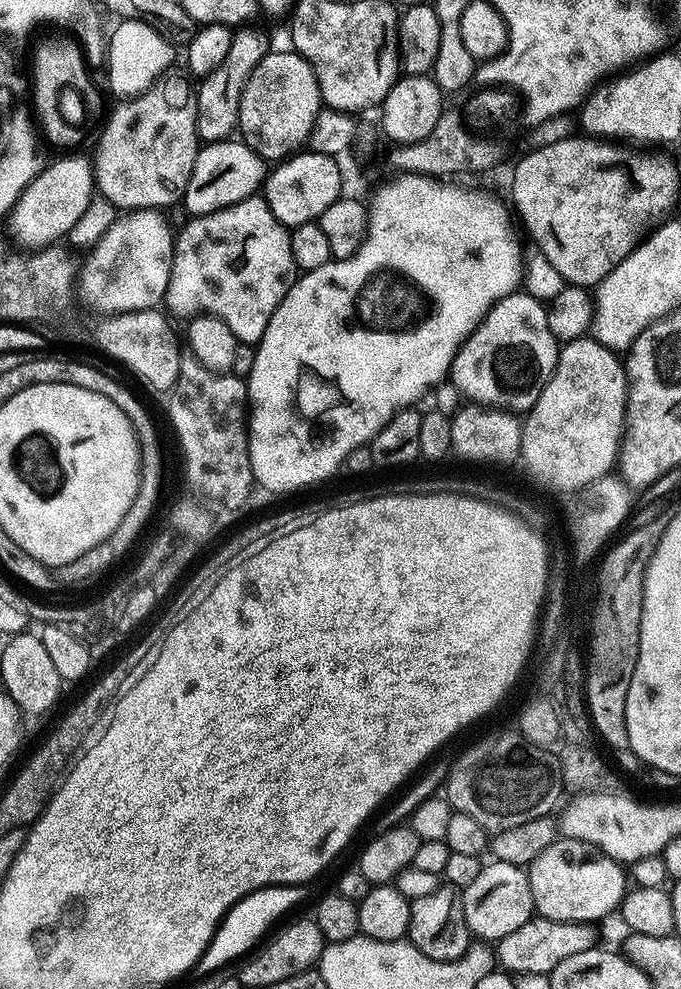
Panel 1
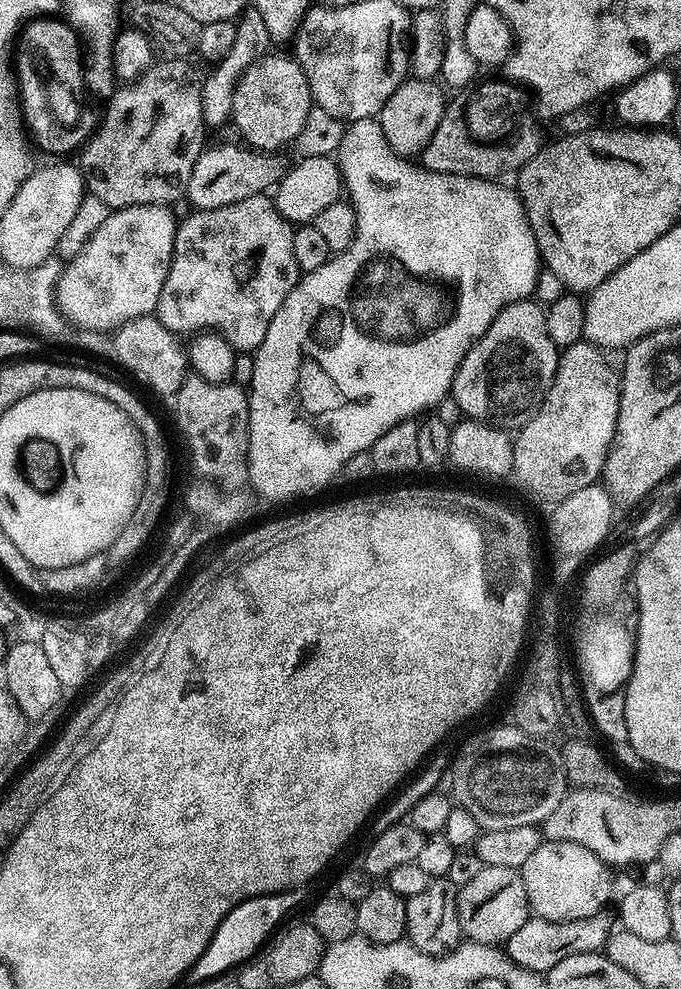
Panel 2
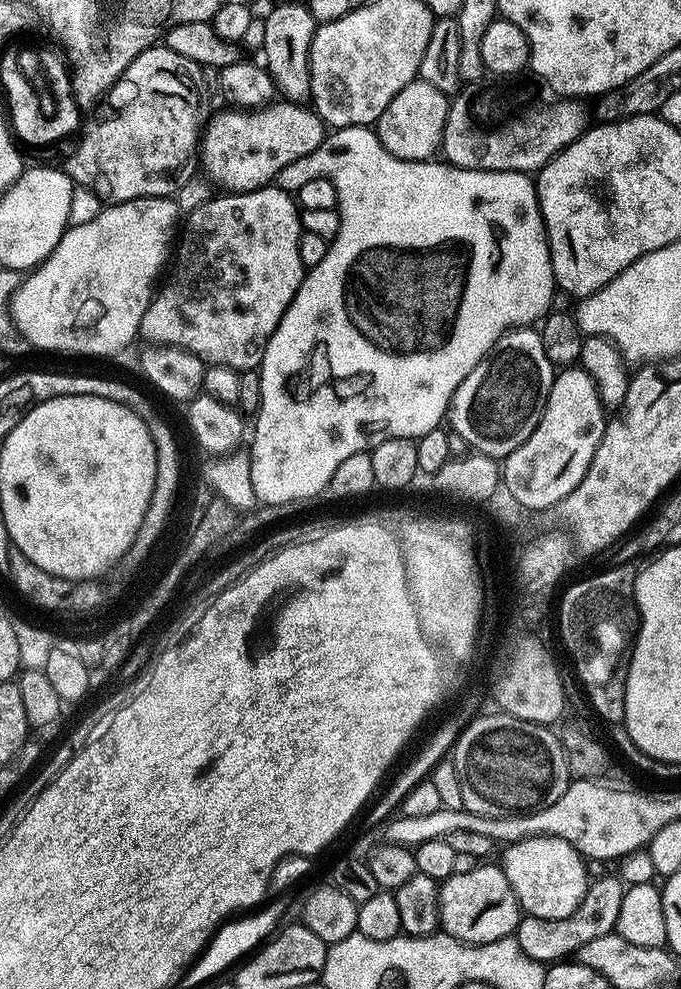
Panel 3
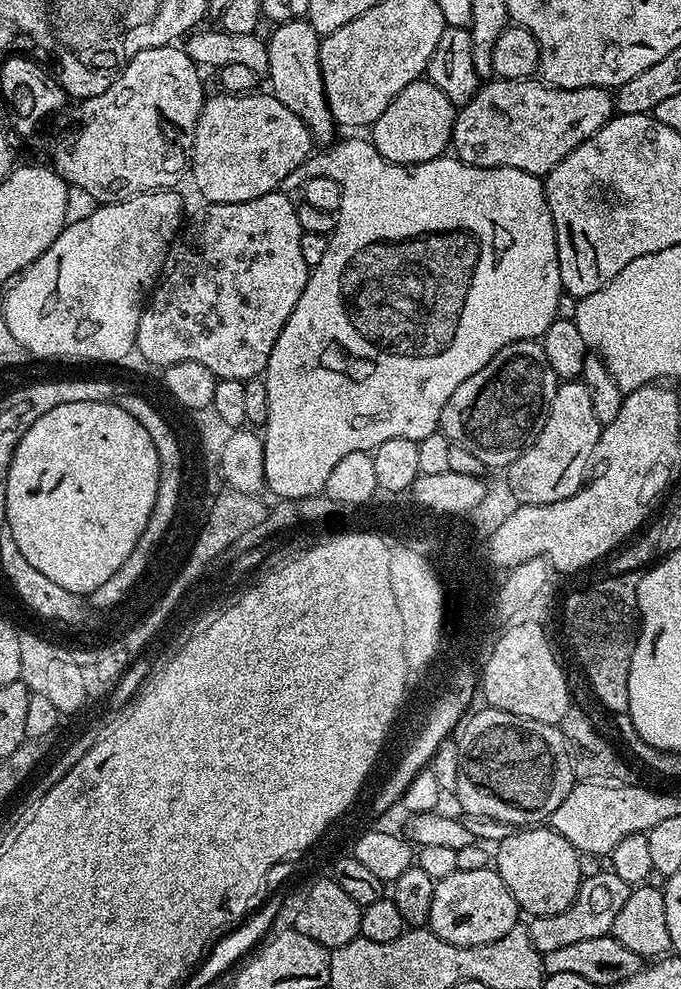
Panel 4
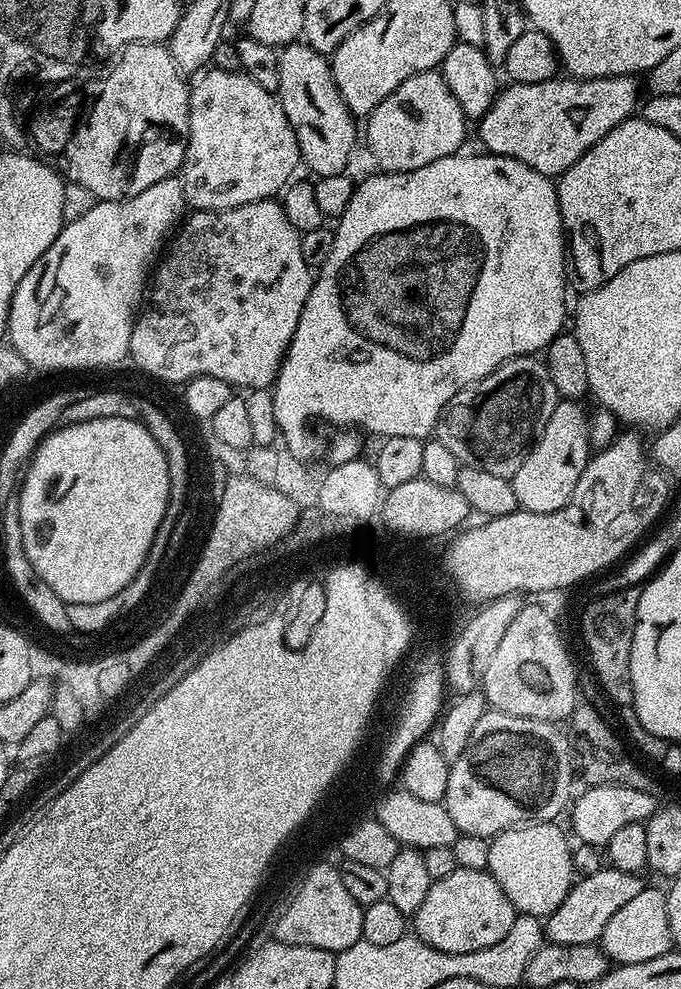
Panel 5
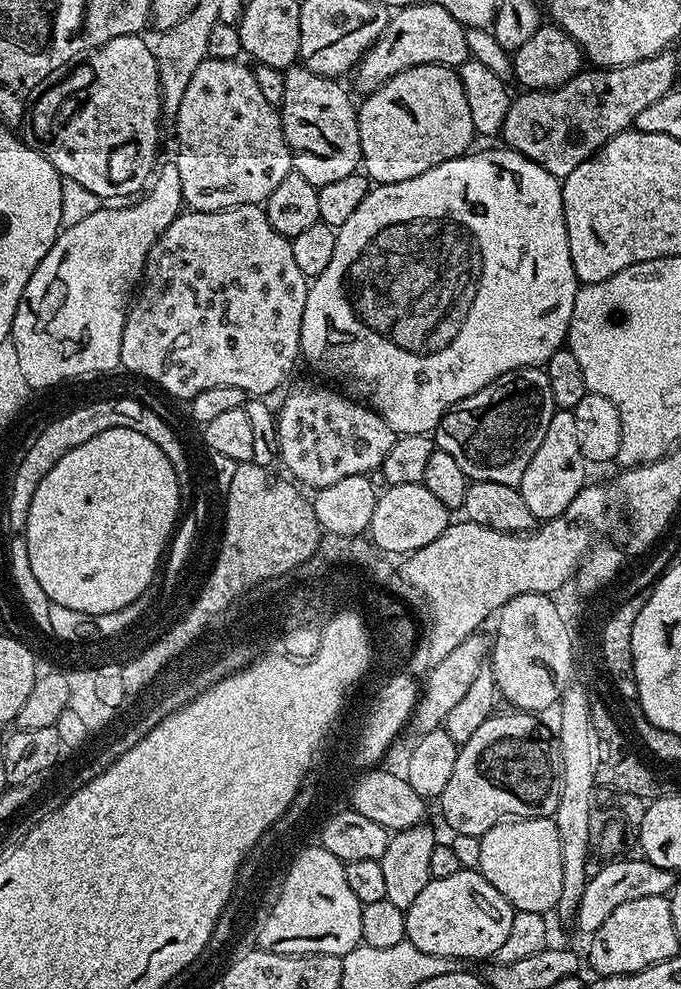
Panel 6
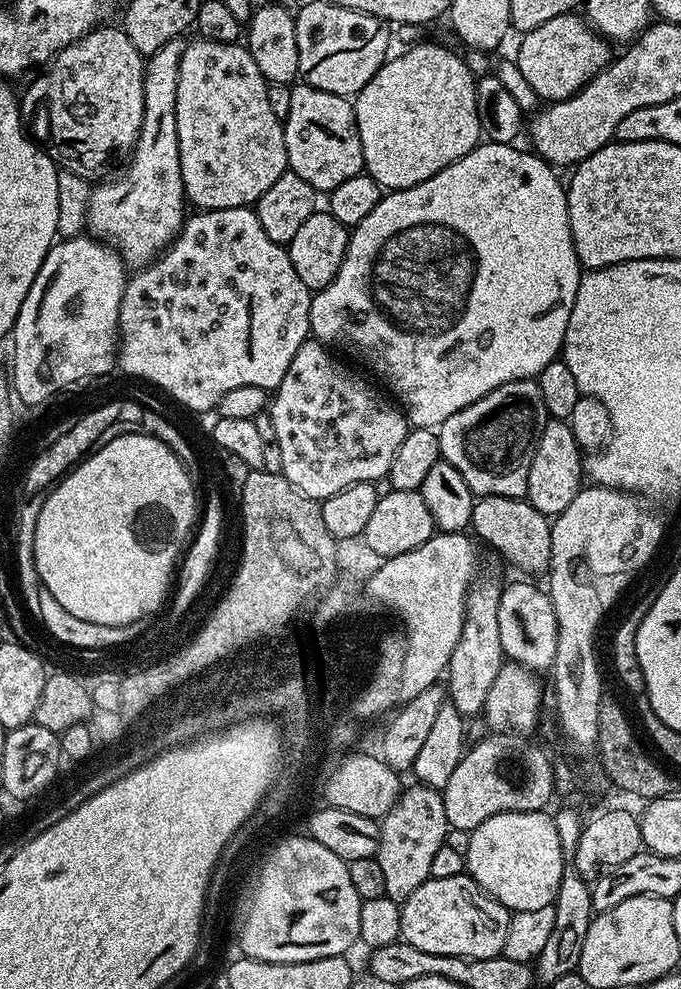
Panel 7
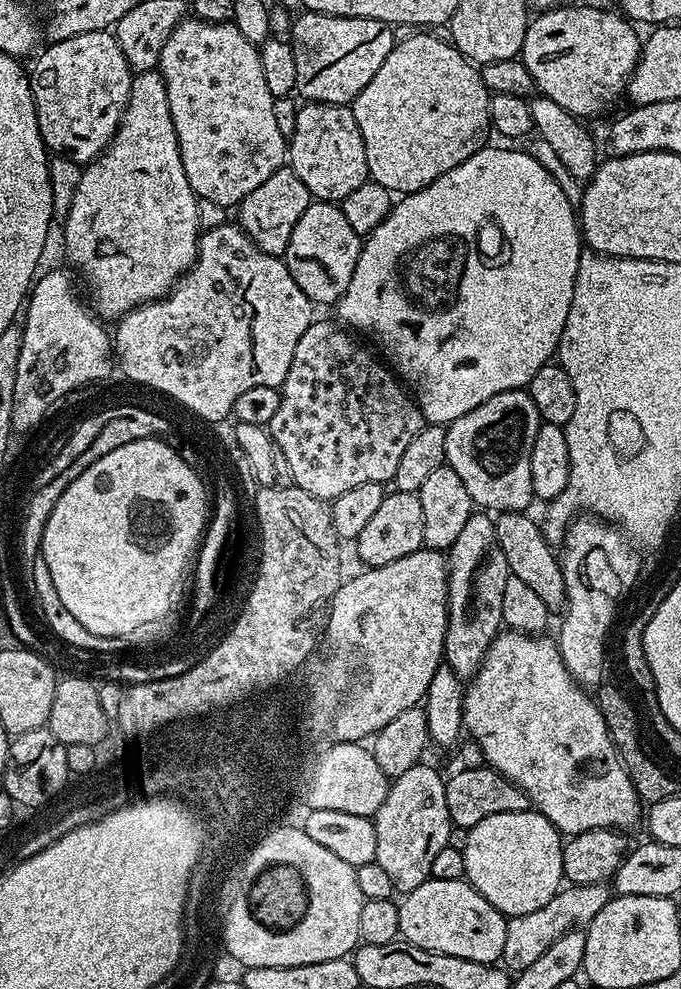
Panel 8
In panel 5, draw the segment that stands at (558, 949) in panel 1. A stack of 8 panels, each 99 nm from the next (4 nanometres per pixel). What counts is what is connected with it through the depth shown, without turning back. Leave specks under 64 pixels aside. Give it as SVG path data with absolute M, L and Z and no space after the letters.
M611 866L600 868L589 876L584 876L573 883L572 889L562 898L562 906L546 917L544 935L551 943L562 946L582 946L595 944L600 939L602 930L606 930L606 922L630 902L646 886L643 875L635 872L627 873L626 870L616 869Z

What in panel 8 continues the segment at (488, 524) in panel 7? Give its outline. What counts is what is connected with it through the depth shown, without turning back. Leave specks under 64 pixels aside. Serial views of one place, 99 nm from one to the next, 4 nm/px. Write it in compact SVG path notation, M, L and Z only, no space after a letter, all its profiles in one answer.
M527 511L501 512L495 517L498 546L502 546L502 554L506 554L509 573L522 578L522 582L526 582L526 586L530 586L530 590L542 598L550 612L558 612L565 602L564 575L557 555L553 554L553 547L544 537L543 527L537 521L535 524L528 515Z

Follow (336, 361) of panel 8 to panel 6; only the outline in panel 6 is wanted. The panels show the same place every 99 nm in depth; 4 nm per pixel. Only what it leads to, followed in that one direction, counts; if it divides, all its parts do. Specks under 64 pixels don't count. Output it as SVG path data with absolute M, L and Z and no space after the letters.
M324 387L328 388L300 388L290 393L276 418L279 463L284 463L301 485L309 484L312 490L331 486L342 478L375 473L398 435L367 404L335 387Z

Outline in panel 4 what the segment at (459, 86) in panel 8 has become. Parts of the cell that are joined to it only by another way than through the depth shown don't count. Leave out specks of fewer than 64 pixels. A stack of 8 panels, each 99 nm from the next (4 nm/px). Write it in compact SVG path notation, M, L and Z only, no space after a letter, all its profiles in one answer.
M426 78L415 80L406 90L402 90L382 110L382 118L378 118L376 123L371 125L370 139L372 145L386 158L395 164L414 165L422 162L438 160L449 151L452 143L452 127L456 121L457 109Z

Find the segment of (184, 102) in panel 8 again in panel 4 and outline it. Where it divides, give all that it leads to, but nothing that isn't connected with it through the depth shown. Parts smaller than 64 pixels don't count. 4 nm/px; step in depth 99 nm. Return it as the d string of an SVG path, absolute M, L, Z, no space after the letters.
M260 90L235 96L229 92L220 92L216 96L209 95L204 101L196 137L192 143L190 157L190 180L196 183L200 191L201 201L209 204L233 204L234 202L250 202L254 198L262 198L262 194L270 194L281 187L280 183L291 172L296 172L304 164L304 159L314 149L314 141L302 118L294 114L278 98L271 94L263 96Z

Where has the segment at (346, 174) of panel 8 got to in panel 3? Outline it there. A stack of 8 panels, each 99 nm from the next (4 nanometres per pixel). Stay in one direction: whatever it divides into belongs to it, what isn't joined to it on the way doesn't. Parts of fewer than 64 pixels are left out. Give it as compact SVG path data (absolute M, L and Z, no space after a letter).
M307 3L280 4L268 12L264 20L264 60L267 70L276 81L279 91L285 92L292 102L304 102L312 95L308 51L316 33L318 21L312 16Z

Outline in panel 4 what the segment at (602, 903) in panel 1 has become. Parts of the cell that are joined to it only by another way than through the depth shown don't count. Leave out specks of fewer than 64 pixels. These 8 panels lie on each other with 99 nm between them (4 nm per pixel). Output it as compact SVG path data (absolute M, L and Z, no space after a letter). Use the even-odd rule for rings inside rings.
M524 826L513 830L505 840L494 848L494 871L514 894L517 909L528 911L529 917L558 914L574 902L580 888L581 853L562 834L550 826ZM496 848L496 852L495 852Z

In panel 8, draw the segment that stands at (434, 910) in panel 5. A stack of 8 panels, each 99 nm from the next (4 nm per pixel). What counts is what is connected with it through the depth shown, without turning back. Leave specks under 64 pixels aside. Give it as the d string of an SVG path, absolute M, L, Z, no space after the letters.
M429 878L422 882L422 886L407 893L399 901L399 906L400 936L414 946L422 946L422 950L434 950L434 954L454 954L454 958L470 958L470 962L483 964L496 964L504 955L508 920L501 912L494 910L494 906L490 906L482 894L478 894L467 879L442 882Z

